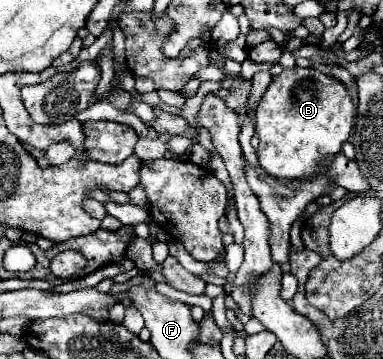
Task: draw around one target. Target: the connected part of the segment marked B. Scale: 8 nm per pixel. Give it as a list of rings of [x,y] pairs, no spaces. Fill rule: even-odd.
[[[314,67],[284,69],[272,79],[256,109],[256,135],[260,137],[256,155],[260,167],[278,179],[308,179],[318,175],[324,167],[328,167],[330,159],[342,151],[342,145],[352,133],[354,115],[356,109],[352,99],[338,79],[324,75]]]

